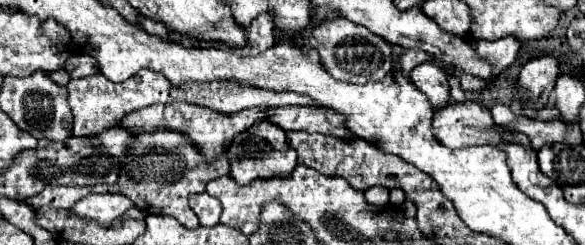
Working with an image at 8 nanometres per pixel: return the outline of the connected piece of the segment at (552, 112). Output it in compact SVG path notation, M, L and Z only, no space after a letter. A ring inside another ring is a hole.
M522 106L522 114L528 118L534 118L534 120L552 120L554 116L558 116L558 110L548 108L548 106L542 110L526 110L526 106Z

